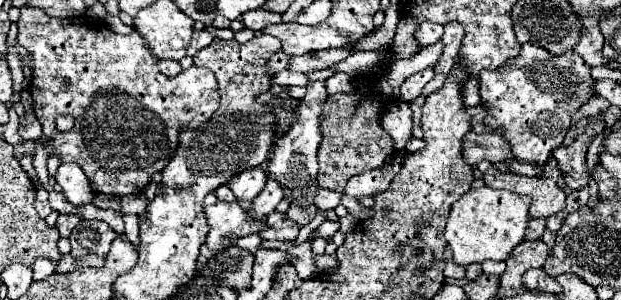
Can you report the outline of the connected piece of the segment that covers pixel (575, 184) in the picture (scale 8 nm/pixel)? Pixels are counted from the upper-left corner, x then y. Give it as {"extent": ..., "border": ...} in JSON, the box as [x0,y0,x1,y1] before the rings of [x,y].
{"extent":[555,117,605,189],"border":[[[597,117],[595,123],[589,123],[585,133],[575,139],[569,147],[559,147],[555,151],[555,159],[559,163],[559,169],[567,181],[569,189],[581,189],[589,185],[589,171],[585,169],[585,159],[587,159],[587,149],[591,143],[591,135],[599,135],[603,131],[605,123]]]}

